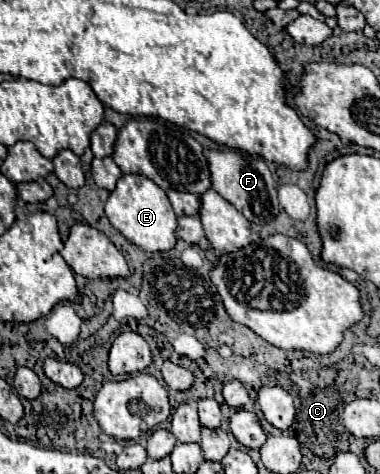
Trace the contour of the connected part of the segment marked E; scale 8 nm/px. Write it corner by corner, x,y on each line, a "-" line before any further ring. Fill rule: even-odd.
122,175
118,187
110,193
106,201
106,215
112,227
116,227
128,241
132,241
148,253
170,251
176,245
178,217
170,207
166,193
144,175

